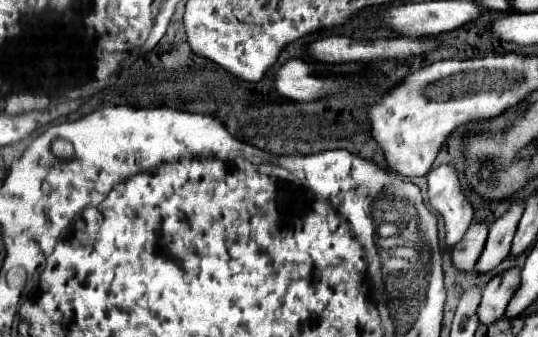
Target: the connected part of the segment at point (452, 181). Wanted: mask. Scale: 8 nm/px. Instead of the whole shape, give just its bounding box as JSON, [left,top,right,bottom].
[427,164,473,248]

